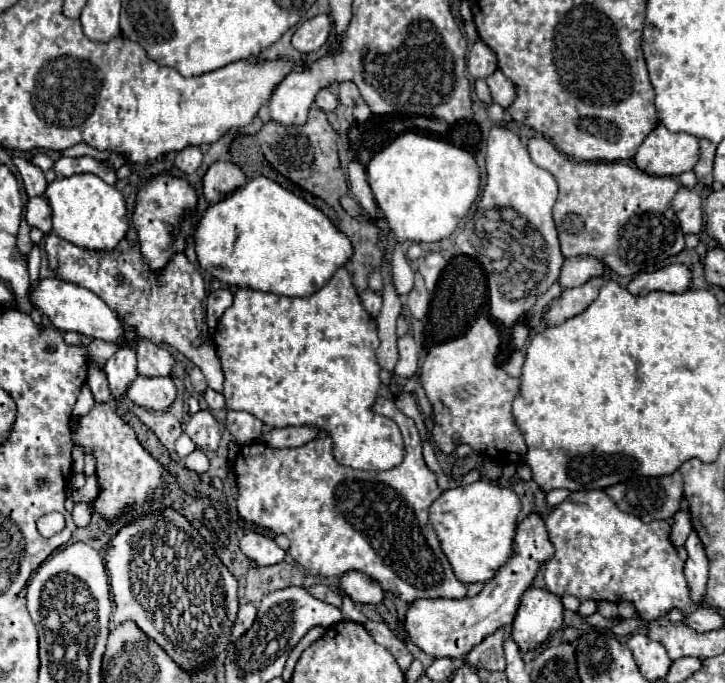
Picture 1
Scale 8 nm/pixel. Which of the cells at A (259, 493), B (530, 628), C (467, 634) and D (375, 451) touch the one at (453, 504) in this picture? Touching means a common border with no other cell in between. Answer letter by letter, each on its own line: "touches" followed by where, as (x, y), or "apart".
A: touches (440, 544)
B: apart
C: touches (509, 557)
D: apart

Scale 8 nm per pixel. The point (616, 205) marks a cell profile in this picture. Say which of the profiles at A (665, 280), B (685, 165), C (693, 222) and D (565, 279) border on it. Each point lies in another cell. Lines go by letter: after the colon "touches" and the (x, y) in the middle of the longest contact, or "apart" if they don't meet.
A: touches (647, 271)
B: touches (653, 174)
C: touches (675, 213)
D: touches (589, 256)

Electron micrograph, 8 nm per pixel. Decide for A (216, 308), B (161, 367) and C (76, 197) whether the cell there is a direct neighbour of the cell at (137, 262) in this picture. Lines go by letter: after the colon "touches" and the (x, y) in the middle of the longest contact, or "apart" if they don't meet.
A: touches (204, 310)
B: touches (148, 339)
C: touches (81, 246)

